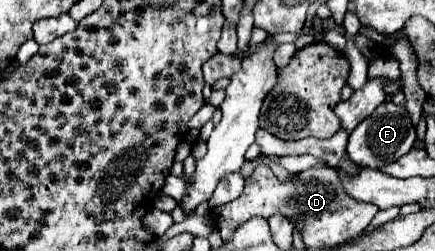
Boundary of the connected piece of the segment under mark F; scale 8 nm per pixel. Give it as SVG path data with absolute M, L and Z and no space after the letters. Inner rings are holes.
M384 101L378 105L378 109L366 117L352 133L348 139L348 155L350 159L360 165L360 167L370 167L370 169L380 169L402 155L406 155L416 141L414 125L410 123L410 115L406 109L394 105L392 101Z

